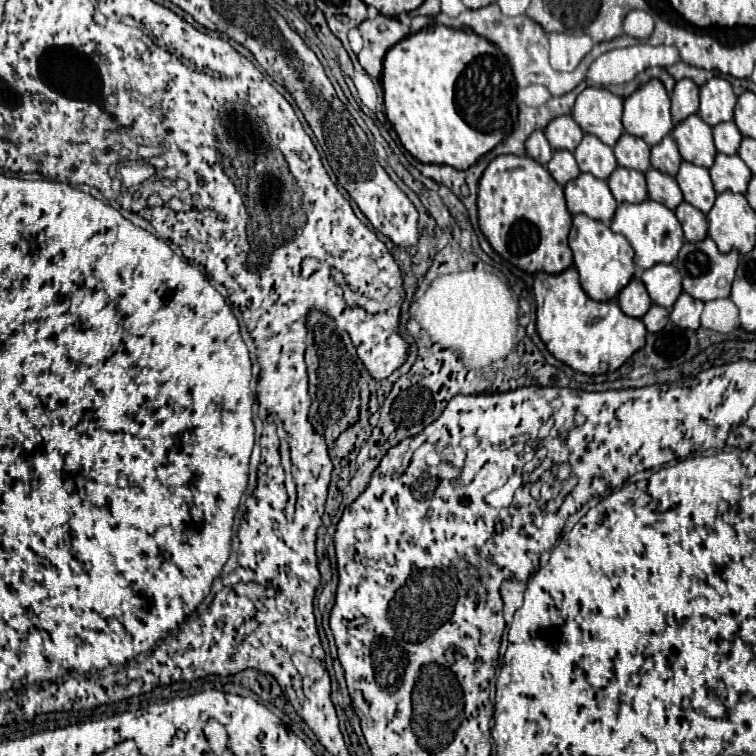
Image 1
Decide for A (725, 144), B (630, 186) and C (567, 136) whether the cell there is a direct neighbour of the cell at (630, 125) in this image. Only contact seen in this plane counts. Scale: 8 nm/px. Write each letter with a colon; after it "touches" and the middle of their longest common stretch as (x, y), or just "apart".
A: apart
B: apart
C: apart

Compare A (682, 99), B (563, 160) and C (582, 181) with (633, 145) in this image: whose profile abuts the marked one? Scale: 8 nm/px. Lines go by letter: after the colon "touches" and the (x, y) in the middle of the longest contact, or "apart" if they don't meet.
A: apart
B: apart
C: apart

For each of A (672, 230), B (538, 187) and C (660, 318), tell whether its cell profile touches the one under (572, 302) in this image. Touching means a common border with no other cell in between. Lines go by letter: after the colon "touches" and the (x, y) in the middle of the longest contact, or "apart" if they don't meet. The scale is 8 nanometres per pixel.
A: apart
B: touches (552, 273)
C: touches (644, 325)

